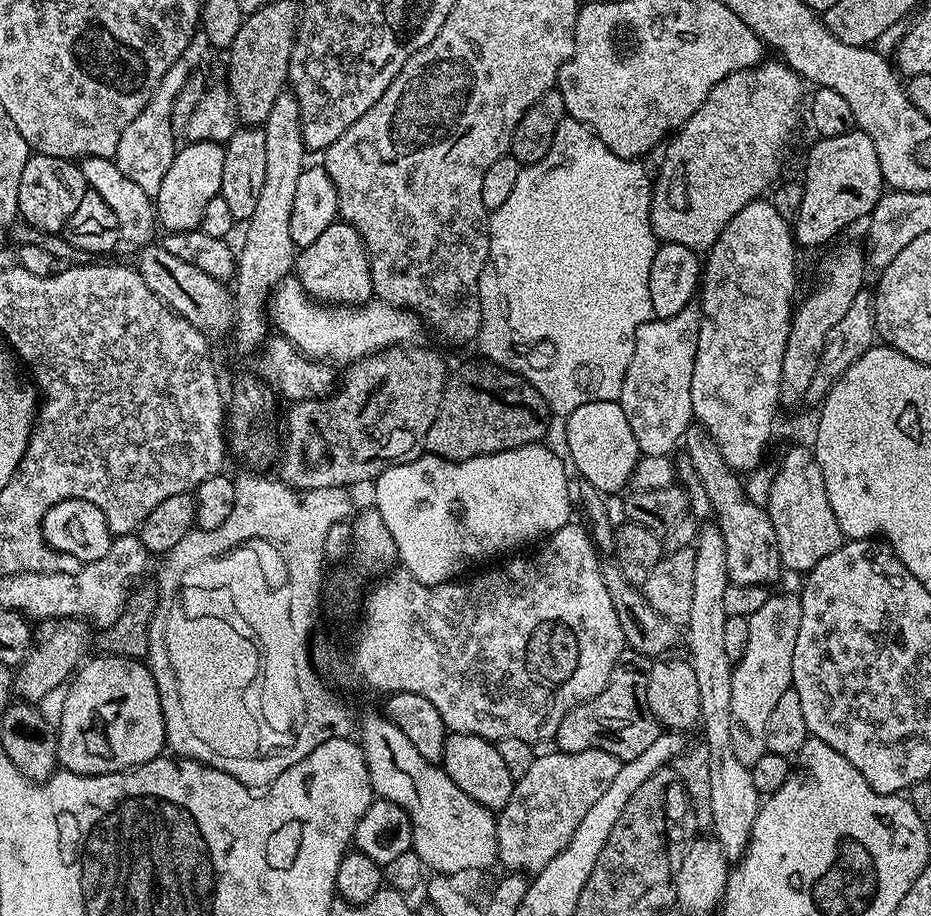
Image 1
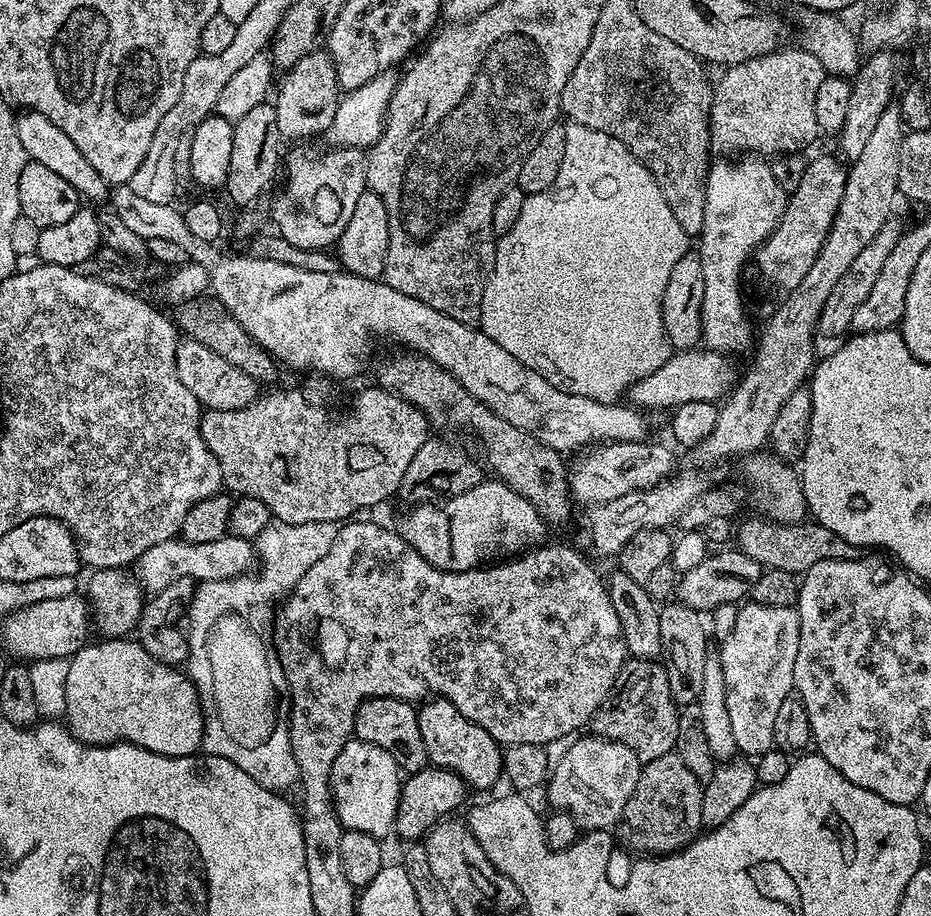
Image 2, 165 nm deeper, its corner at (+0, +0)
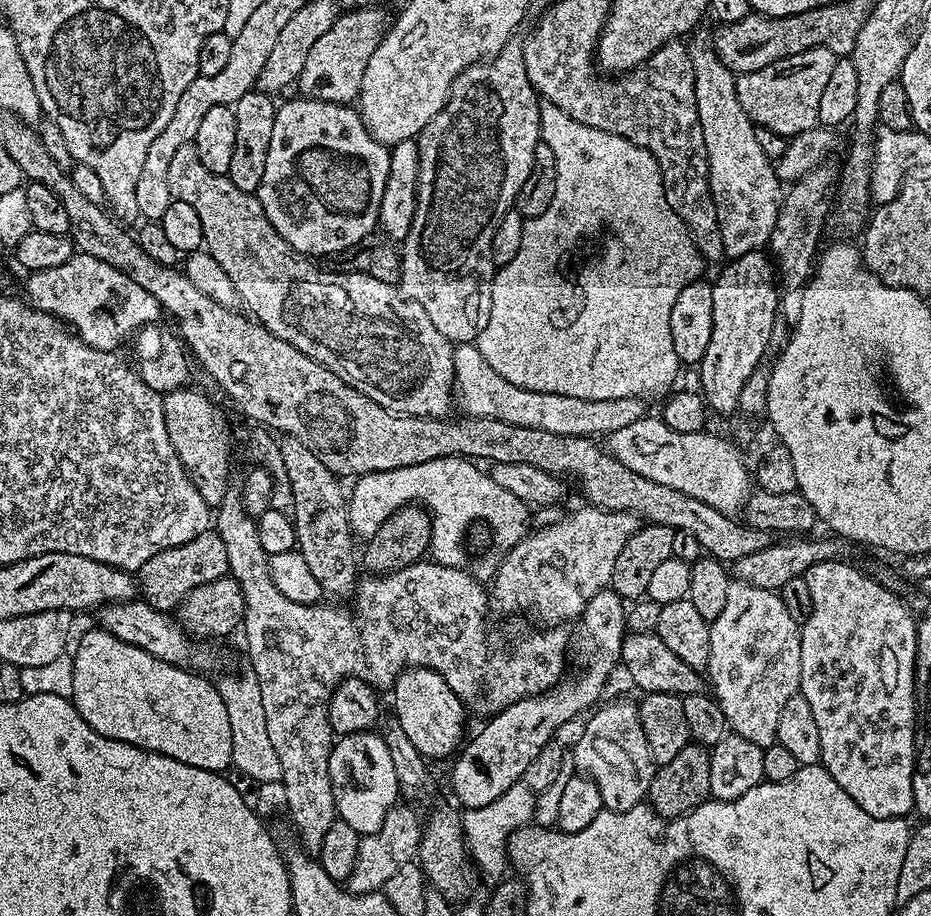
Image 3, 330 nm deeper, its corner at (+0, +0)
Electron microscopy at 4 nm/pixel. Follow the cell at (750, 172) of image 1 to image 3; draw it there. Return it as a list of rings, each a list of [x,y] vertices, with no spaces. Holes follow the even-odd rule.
[[[811,48],[802,50],[802,54],[790,54],[778,62],[770,62],[770,66],[762,66],[762,70],[739,73],[736,76],[738,102],[742,102],[742,110],[746,110],[753,124],[779,136],[791,138],[816,128],[818,102],[837,59],[830,50]]]

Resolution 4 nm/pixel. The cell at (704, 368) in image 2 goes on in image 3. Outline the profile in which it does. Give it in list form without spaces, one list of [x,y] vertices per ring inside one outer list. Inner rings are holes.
[[[475,343],[457,344],[454,349],[454,396],[465,417],[494,418],[514,426],[546,430],[550,434],[596,438],[599,432],[607,434],[620,430],[622,426],[630,426],[630,422],[643,420],[646,415],[645,401],[635,396],[617,400],[583,400],[519,388],[498,374],[498,370],[486,362],[486,358],[482,358]]]

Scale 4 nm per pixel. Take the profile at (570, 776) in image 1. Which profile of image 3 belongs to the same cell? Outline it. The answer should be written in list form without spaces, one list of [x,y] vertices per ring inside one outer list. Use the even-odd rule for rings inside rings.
[[[624,700],[617,704],[606,704],[597,707],[583,721],[584,729],[576,740],[576,749],[573,752],[571,749],[570,760],[598,786],[607,811],[625,812],[645,803],[657,765],[642,730],[639,707],[635,703],[627,704]]]

